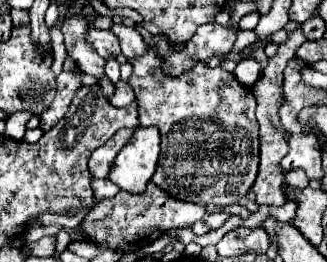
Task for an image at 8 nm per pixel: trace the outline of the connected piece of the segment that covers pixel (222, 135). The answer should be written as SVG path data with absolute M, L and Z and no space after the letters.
M147 48L147 52L137 58L129 58L129 64L133 66L129 84L139 102L139 124L153 124L161 132L161 158L157 174L153 174L151 180L167 194L203 206L209 202L217 202L219 206L235 204L239 198L247 196L259 168L259 126L253 92L237 82L235 74L225 72L221 66L209 68L205 62L197 62L197 66L185 74L169 78L161 66L161 54L153 48Z

